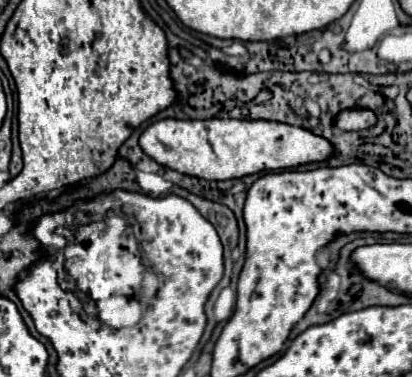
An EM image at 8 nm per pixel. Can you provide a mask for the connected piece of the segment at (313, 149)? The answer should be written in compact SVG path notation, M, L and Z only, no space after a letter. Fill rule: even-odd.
M162 119L150 123L142 131L138 143L142 151L156 163L208 181L238 179L260 171L290 169L312 161L324 161L328 155L332 155L332 145L308 129L274 121L246 119Z

